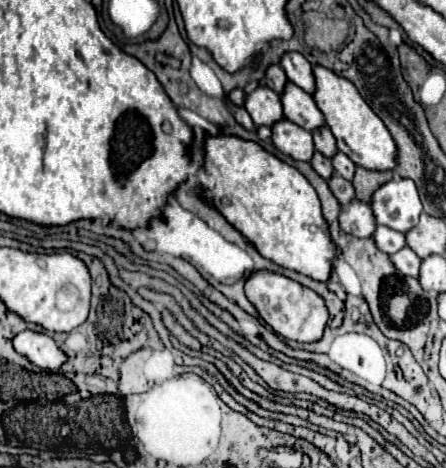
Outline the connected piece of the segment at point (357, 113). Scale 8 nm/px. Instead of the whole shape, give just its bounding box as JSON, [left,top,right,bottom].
[313,67,397,171]

